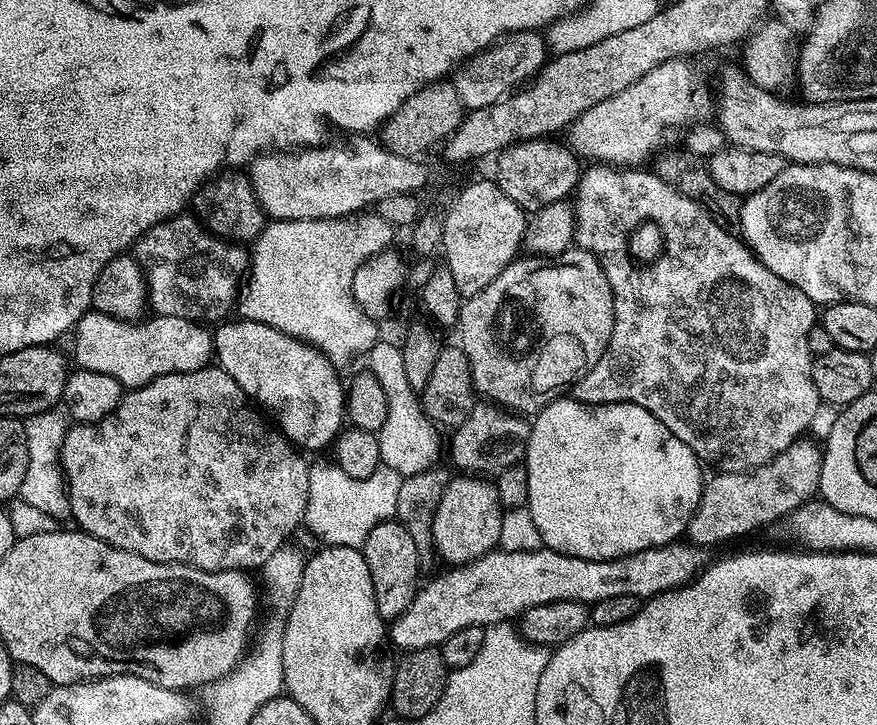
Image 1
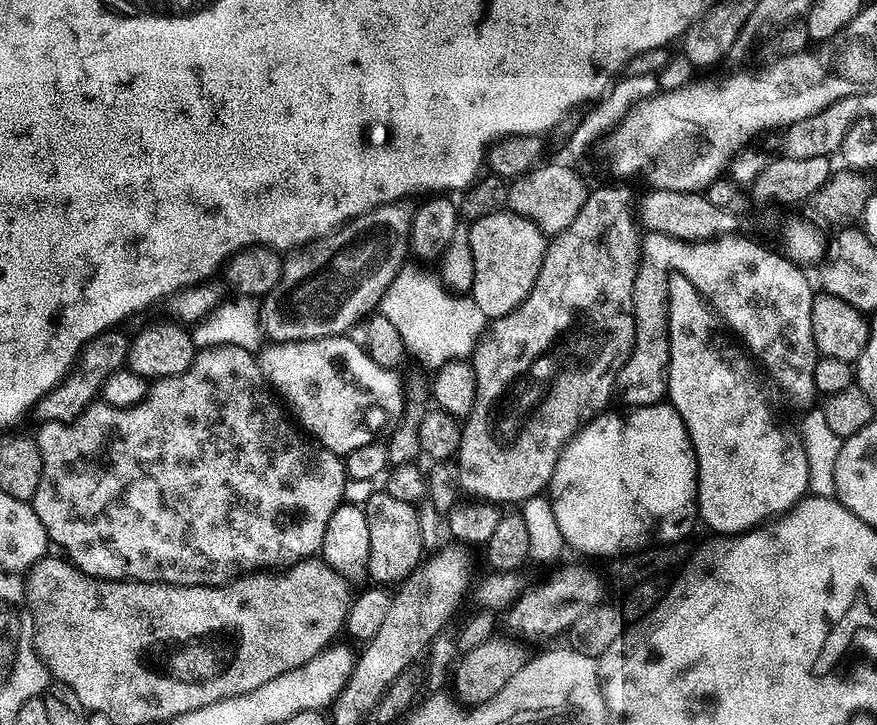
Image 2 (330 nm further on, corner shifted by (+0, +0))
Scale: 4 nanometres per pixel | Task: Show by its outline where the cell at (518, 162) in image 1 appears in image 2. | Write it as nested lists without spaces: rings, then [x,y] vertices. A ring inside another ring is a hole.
[[[544,162],[524,176],[517,176],[508,184],[507,207],[522,218],[534,222],[549,237],[556,236],[578,218],[578,210],[586,202],[590,188],[584,185],[580,172],[575,168]]]

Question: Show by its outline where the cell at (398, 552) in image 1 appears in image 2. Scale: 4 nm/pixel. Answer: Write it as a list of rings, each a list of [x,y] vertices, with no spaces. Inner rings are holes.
[[[380,490],[363,505],[366,522],[370,526],[370,558],[368,576],[376,586],[399,586],[425,559],[424,532],[420,529],[417,505],[390,498],[386,490]]]

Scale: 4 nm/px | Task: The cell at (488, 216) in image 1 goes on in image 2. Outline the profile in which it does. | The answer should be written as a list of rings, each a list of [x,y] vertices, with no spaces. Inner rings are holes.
[[[499,210],[486,214],[485,217],[471,221],[469,227],[470,248],[473,250],[474,280],[470,295],[478,310],[489,321],[497,320],[499,316],[510,314],[530,294],[534,282],[538,278],[538,270],[542,270],[544,255],[548,249],[546,234],[534,222],[522,218],[511,210]]]

